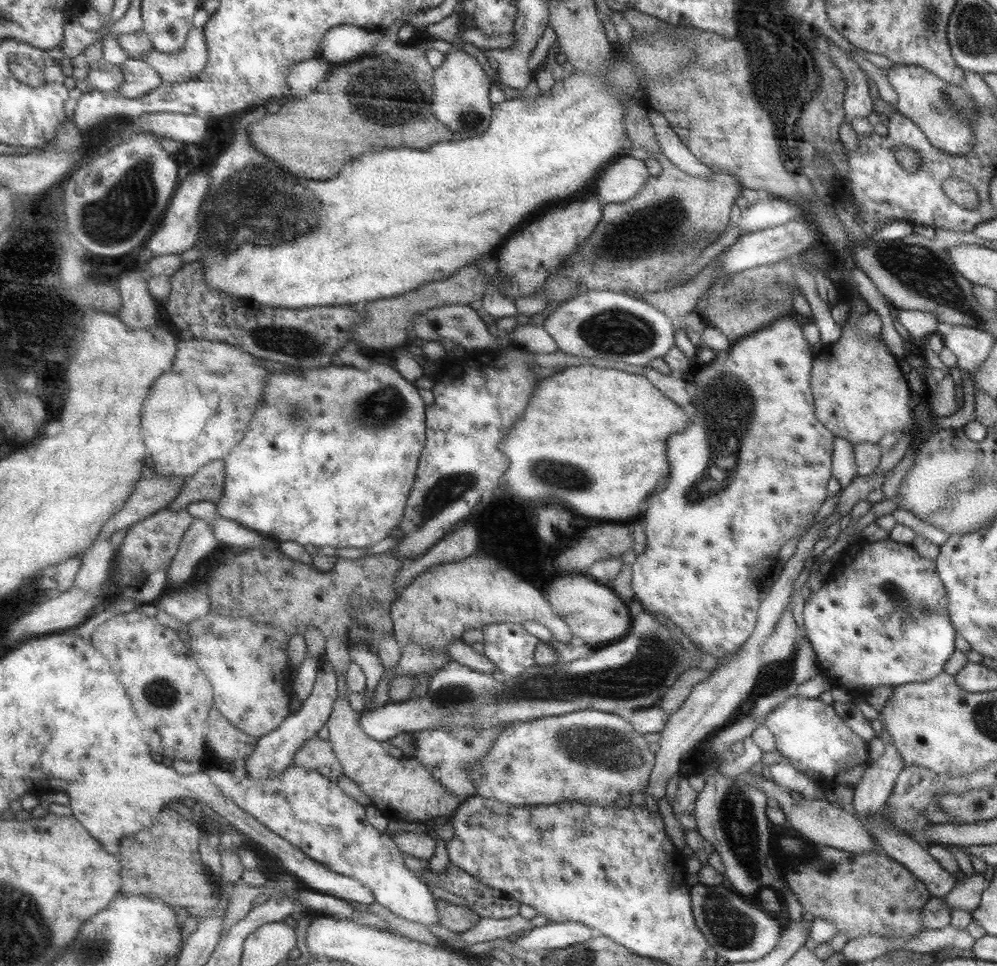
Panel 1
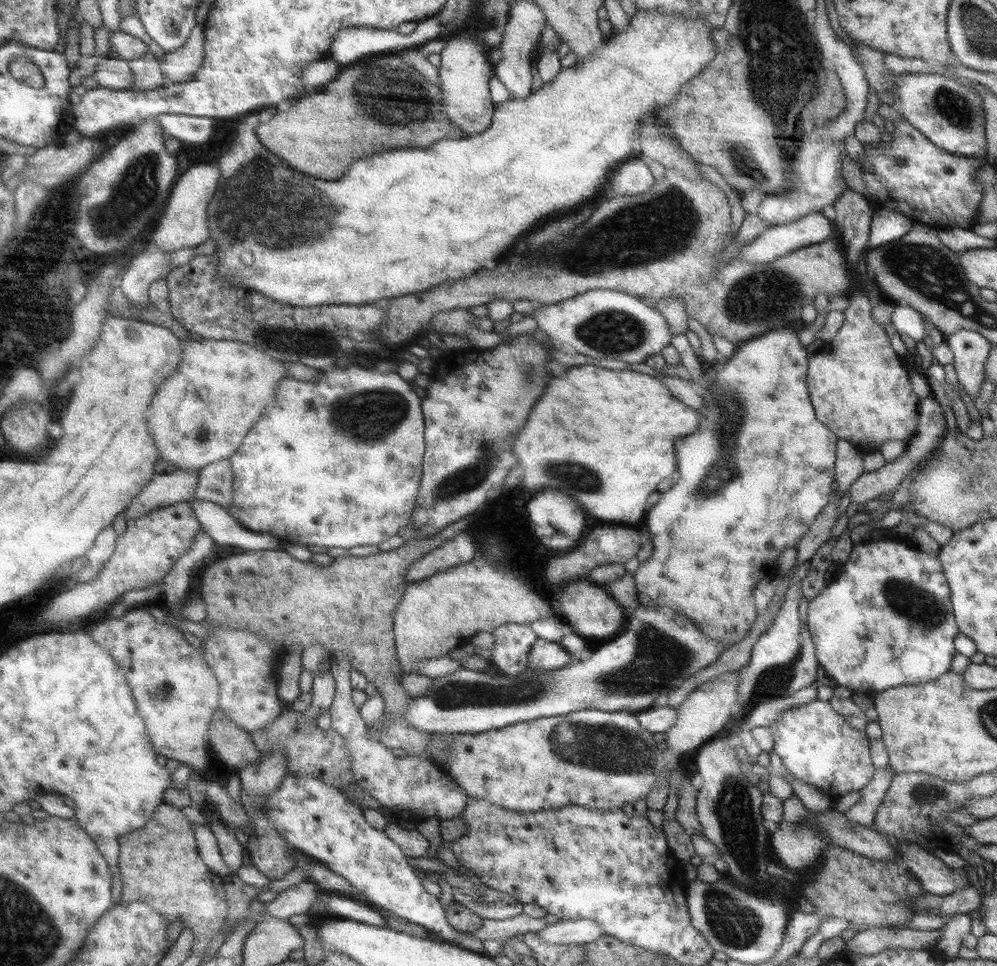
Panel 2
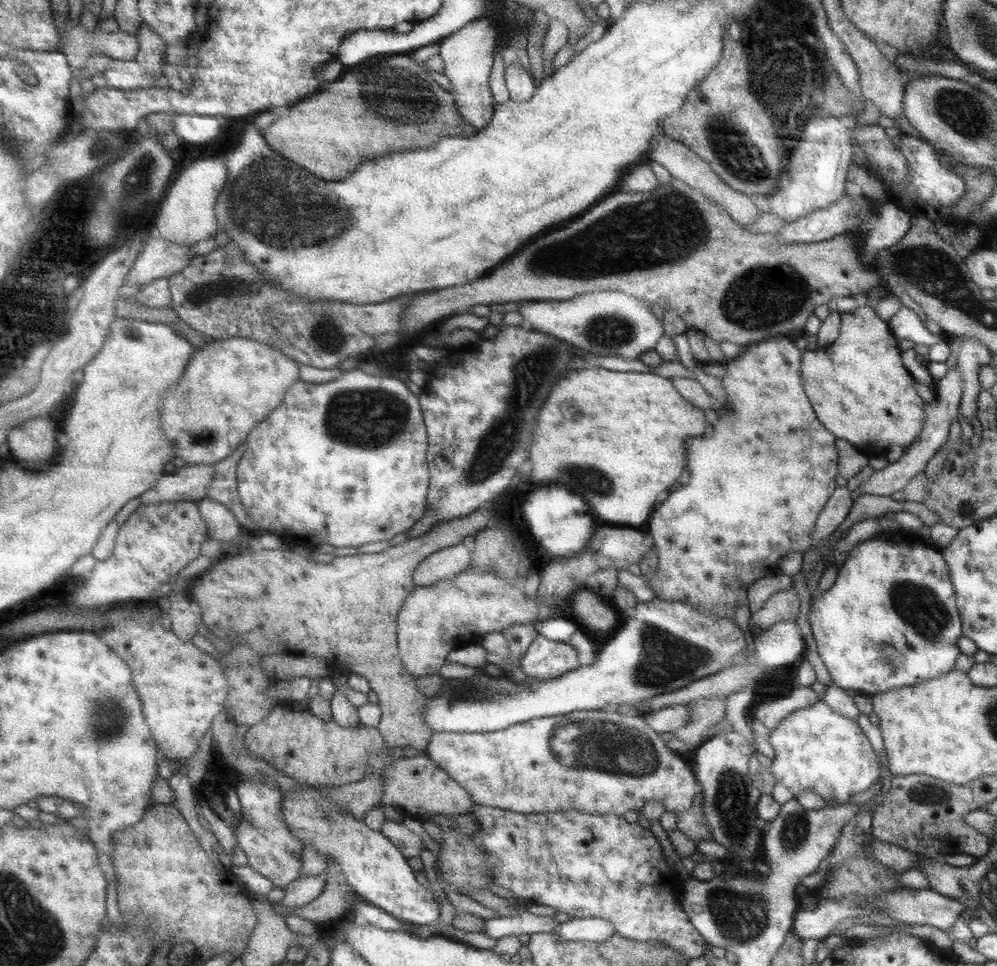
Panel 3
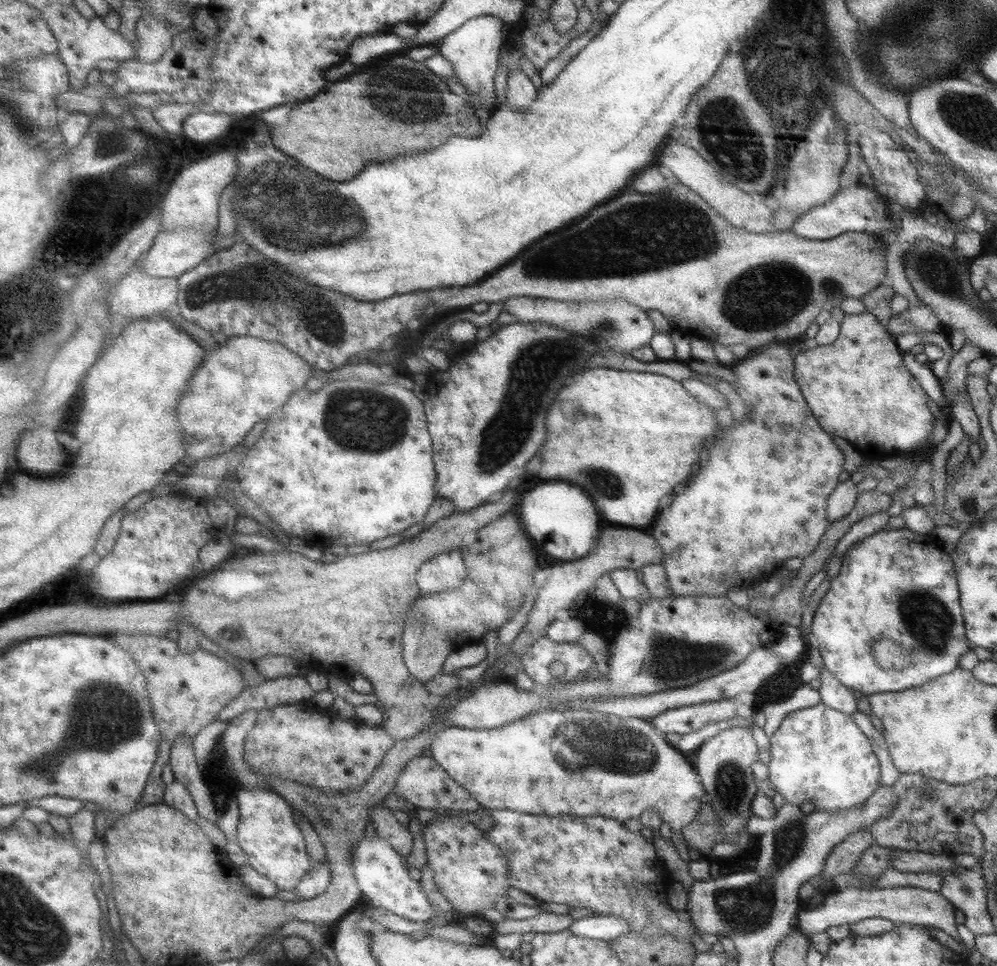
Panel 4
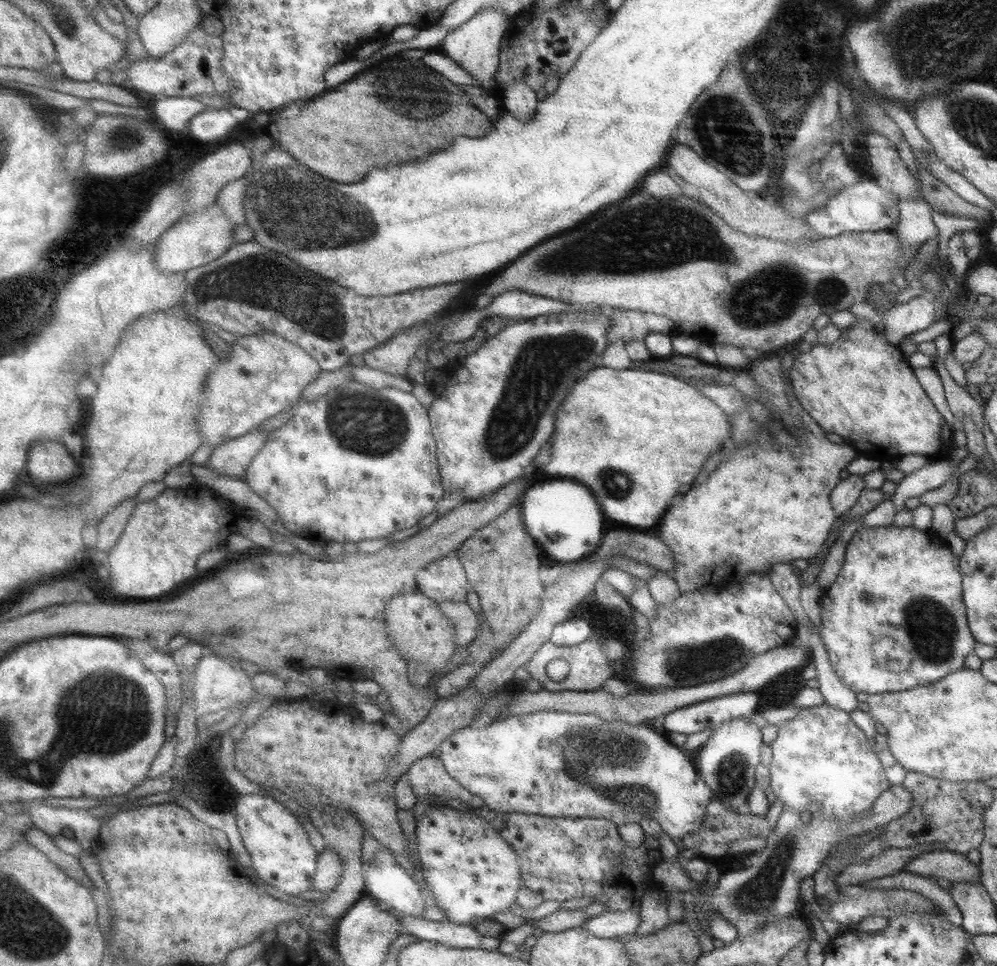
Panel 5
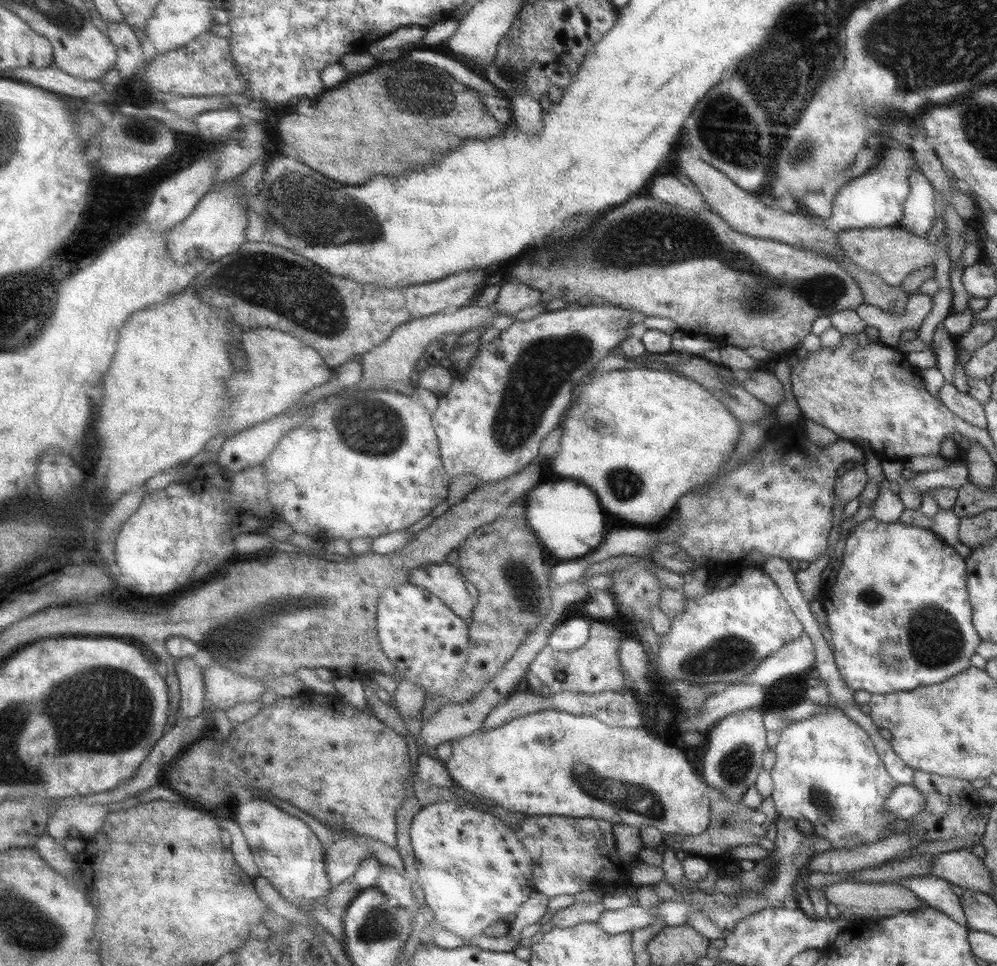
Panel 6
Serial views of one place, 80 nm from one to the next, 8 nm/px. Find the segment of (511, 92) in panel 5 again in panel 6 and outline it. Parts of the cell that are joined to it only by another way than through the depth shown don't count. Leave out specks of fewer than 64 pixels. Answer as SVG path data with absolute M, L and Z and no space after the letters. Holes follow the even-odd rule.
M528 93L508 98L513 110L513 121L526 135L538 135L544 129L544 111L540 101L534 100Z

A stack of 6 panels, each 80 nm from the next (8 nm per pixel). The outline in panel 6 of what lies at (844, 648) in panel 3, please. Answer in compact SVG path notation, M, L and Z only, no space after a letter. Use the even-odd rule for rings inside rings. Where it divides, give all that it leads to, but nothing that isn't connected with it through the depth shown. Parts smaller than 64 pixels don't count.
M873 518L864 520L857 524L848 534L841 567L838 569L837 575L832 582L826 582L820 591L819 599L823 603L823 609L828 614L828 624L830 636L832 637L832 650L834 650L835 661L839 672L844 678L847 686L852 691L867 690L872 694L888 694L898 691L910 691L916 687L930 686L948 680L951 676L955 676L959 672L964 672L971 666L971 658L977 653L980 646L981 638L973 623L972 606L968 602L968 569L963 556L957 553L957 550L947 545L932 529L924 529L916 526L907 526L900 521L895 523L880 522ZM890 640L890 644L888 644ZM896 648L894 652L894 660L890 658L890 650ZM886 652L886 654L884 654ZM888 656L888 660L886 660Z

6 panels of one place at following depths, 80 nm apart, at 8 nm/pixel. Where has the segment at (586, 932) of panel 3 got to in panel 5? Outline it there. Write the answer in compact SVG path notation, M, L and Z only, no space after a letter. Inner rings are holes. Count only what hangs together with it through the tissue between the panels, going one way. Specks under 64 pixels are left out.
M632 909L625 911L606 910L597 916L589 917L583 927L599 937L623 937L624 935L634 935L641 920L640 913Z

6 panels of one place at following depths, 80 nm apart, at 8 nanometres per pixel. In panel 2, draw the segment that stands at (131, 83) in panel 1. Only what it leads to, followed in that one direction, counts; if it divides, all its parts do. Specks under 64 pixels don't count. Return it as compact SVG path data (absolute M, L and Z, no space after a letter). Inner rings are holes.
M148 50L140 58L130 60L129 65L135 76L130 89L135 91L150 90L167 83L159 60Z

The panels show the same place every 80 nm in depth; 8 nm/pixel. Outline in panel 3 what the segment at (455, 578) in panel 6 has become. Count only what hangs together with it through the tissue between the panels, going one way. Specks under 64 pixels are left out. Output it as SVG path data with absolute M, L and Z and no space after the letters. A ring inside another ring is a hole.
M462 541L454 546L443 548L425 558L413 572L417 586L430 586L443 580L450 580L471 566L472 553L462 545Z

